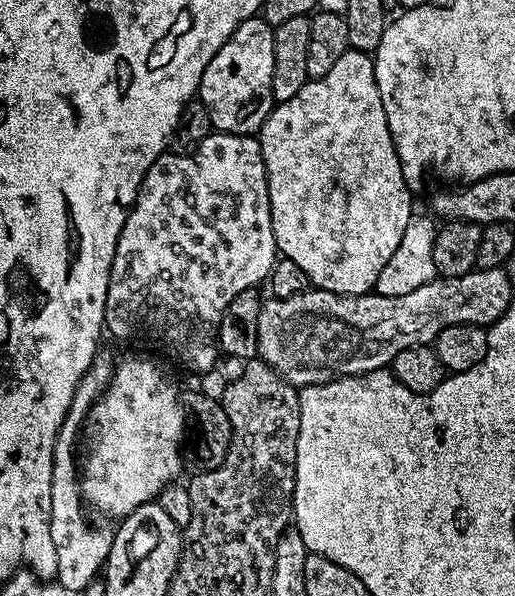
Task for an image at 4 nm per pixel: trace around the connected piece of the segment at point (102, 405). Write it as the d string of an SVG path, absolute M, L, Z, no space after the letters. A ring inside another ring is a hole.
M127 358L123 363L116 365L111 372L111 382L107 385L103 395L91 406L90 412L87 413L87 421L83 424L81 431L81 465L78 467L79 475L79 493L83 496L83 501L92 511L96 510L99 514L108 514L114 520L122 520L127 517L129 512L141 508L141 504L154 502L158 499L159 494L167 486L176 481L175 478L182 470L185 470L183 461L183 408L181 405L180 387L175 387L175 382L154 362L151 358Z

